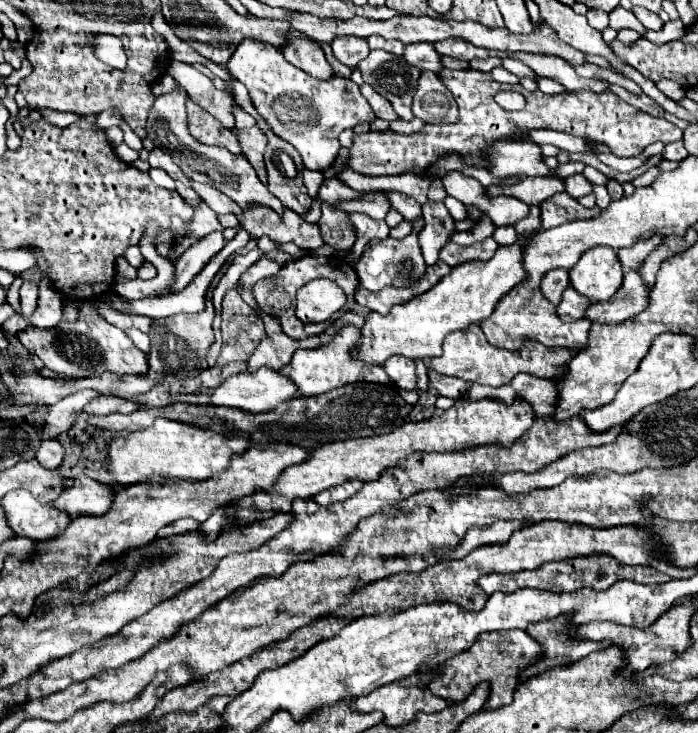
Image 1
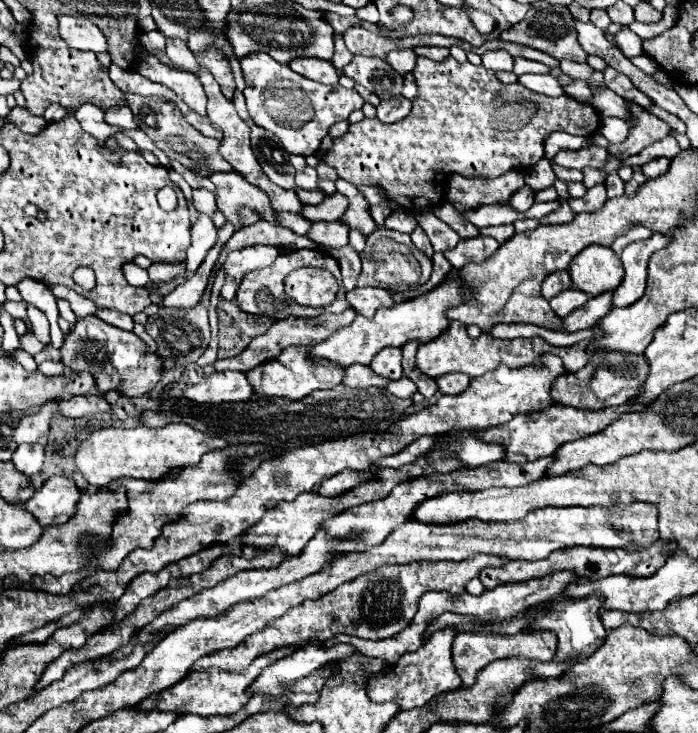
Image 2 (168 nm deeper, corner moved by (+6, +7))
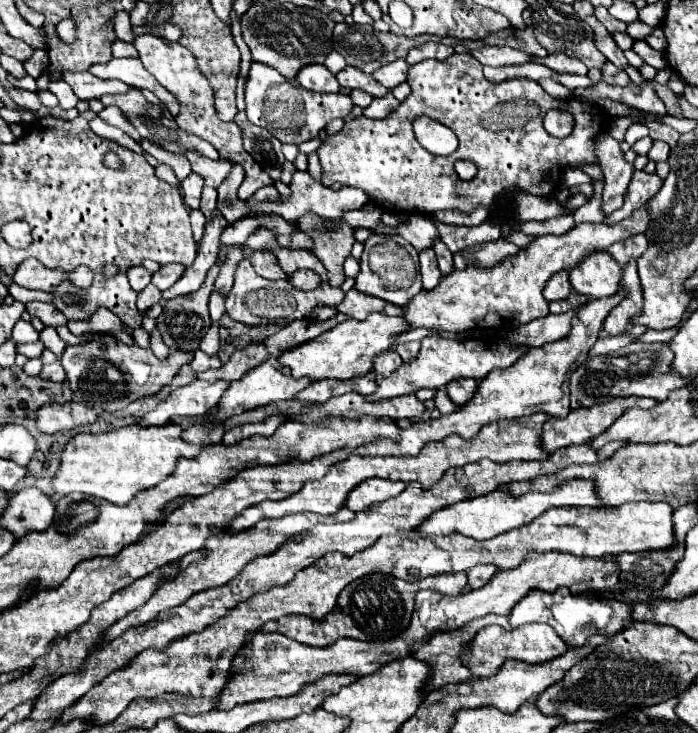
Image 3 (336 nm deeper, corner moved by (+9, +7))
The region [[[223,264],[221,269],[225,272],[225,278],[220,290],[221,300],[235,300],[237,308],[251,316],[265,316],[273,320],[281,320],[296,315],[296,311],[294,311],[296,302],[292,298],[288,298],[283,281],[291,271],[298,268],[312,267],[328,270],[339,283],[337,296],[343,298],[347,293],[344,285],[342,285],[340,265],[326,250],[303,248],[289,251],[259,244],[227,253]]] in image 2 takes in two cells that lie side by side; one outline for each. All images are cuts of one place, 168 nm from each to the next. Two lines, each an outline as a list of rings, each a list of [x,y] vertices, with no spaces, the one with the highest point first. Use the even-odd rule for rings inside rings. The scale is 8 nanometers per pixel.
[[[266,244],[232,251],[225,256],[221,269],[225,272],[220,290],[221,300],[233,301],[244,275],[249,270],[264,268],[276,260],[281,249]]]
[[[281,249],[281,253],[278,254],[276,260],[264,266],[264,268],[258,268],[249,270],[244,275],[238,290],[235,295],[235,303],[237,308],[241,309],[241,312],[248,313],[251,316],[265,316],[272,318],[273,320],[286,319],[292,315],[296,315],[294,307],[296,302],[292,298],[288,298],[285,293],[283,281],[291,271],[303,267],[321,268],[328,270],[332,273],[336,281],[339,283],[339,292],[337,296],[343,298],[347,293],[344,285],[342,285],[342,276],[340,273],[340,265],[334,257],[331,257],[326,250],[315,250],[315,249],[299,249],[299,250],[286,250]]]

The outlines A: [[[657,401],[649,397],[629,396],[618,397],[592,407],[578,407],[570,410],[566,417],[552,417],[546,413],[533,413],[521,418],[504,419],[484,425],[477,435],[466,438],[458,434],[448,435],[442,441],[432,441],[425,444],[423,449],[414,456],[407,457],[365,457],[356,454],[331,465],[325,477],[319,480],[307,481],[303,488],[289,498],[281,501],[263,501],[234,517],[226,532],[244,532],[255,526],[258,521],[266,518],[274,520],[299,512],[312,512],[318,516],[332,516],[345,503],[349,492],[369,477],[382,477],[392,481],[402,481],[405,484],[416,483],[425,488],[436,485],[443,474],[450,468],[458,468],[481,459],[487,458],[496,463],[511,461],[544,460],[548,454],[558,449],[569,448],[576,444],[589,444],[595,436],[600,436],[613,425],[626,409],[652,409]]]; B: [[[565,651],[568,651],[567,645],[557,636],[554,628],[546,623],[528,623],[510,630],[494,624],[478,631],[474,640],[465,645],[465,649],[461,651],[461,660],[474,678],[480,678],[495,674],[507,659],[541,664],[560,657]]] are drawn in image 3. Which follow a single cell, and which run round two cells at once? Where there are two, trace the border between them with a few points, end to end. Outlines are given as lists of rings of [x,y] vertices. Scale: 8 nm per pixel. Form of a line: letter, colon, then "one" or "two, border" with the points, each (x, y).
A: two, border (549, 417), (542, 424), (539, 439), (539, 446), (547, 454)
B: one

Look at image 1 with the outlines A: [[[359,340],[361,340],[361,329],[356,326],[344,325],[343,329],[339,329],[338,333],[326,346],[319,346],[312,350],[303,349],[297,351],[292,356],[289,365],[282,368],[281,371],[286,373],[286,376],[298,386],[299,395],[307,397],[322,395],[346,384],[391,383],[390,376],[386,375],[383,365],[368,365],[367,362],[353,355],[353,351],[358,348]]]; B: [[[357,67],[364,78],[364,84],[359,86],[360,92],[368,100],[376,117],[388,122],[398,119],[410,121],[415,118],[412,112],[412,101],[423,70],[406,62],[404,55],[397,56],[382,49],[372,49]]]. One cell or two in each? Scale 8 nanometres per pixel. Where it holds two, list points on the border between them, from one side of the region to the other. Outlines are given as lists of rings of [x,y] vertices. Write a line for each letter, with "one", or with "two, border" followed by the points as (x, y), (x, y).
A: one
B: two, border (364, 83), (369, 83), (382, 95), (399, 118)

